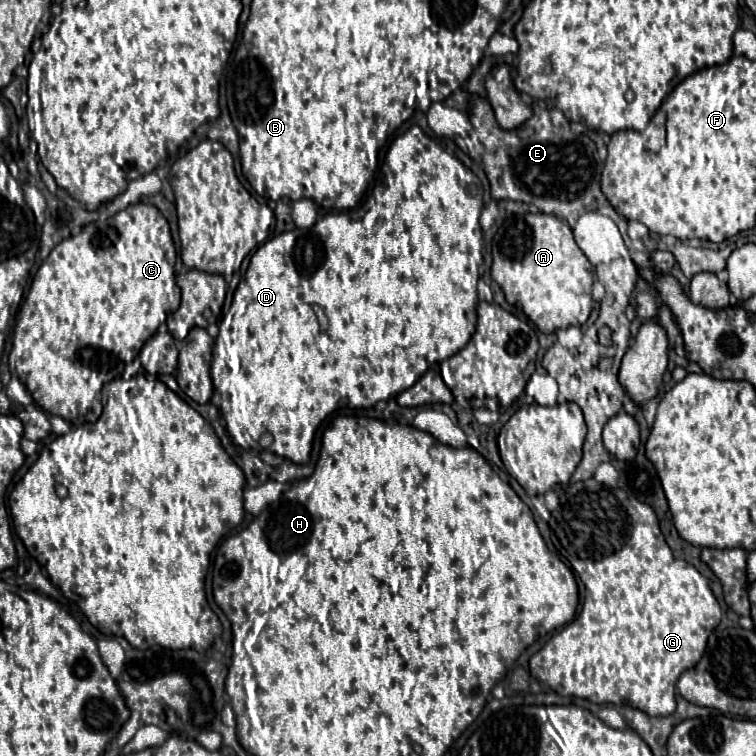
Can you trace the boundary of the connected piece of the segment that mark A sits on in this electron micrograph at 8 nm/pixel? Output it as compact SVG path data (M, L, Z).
M549 214L509 216L493 238L491 276L503 290L509 304L519 306L525 316L535 322L541 332L555 332L567 326L581 326L587 322L593 308L593 268L587 256L573 240L567 222Z

